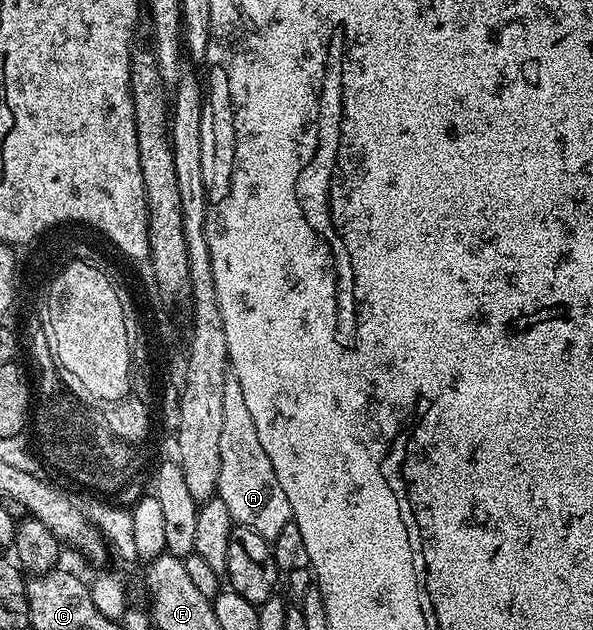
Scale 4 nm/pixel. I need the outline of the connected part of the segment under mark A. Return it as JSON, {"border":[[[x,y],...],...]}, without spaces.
{"border":[[[230,372],[225,376],[225,393],[221,405],[221,472],[217,497],[225,500],[235,526],[244,526],[257,532],[257,536],[273,540],[281,528],[285,528],[285,524],[293,521],[289,500],[281,484],[277,484],[277,472],[273,472],[273,464],[269,464],[265,448],[261,448],[253,416],[241,392],[241,384],[237,384],[237,376]]]}

